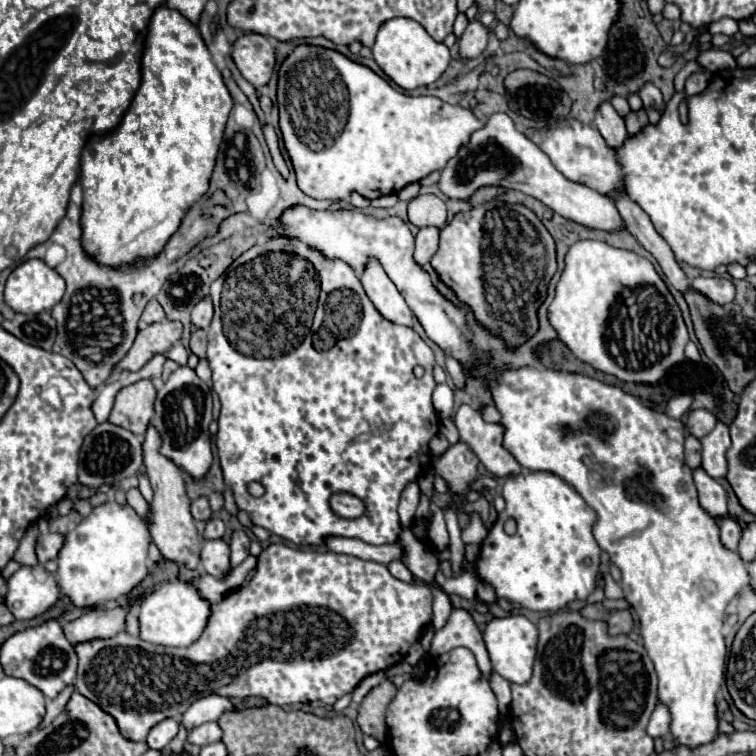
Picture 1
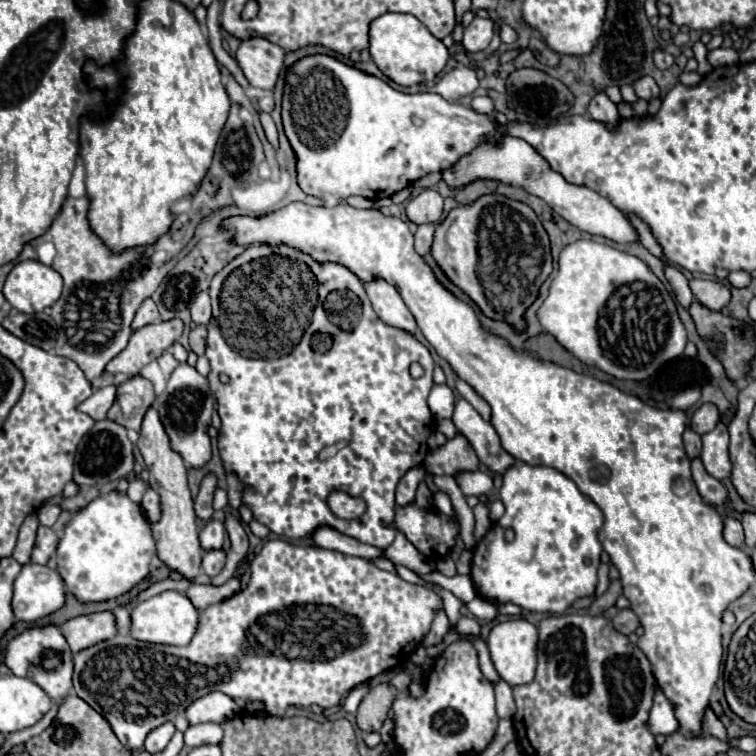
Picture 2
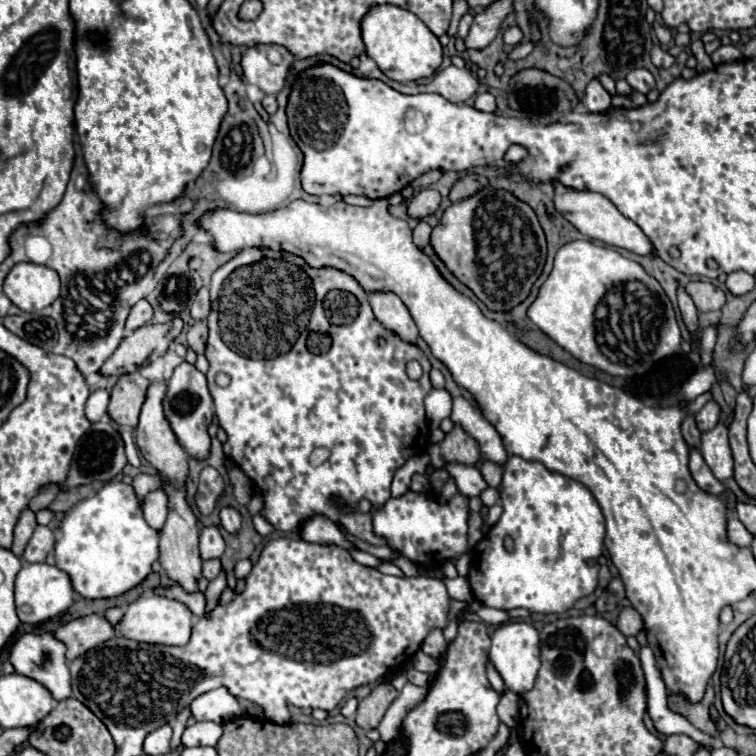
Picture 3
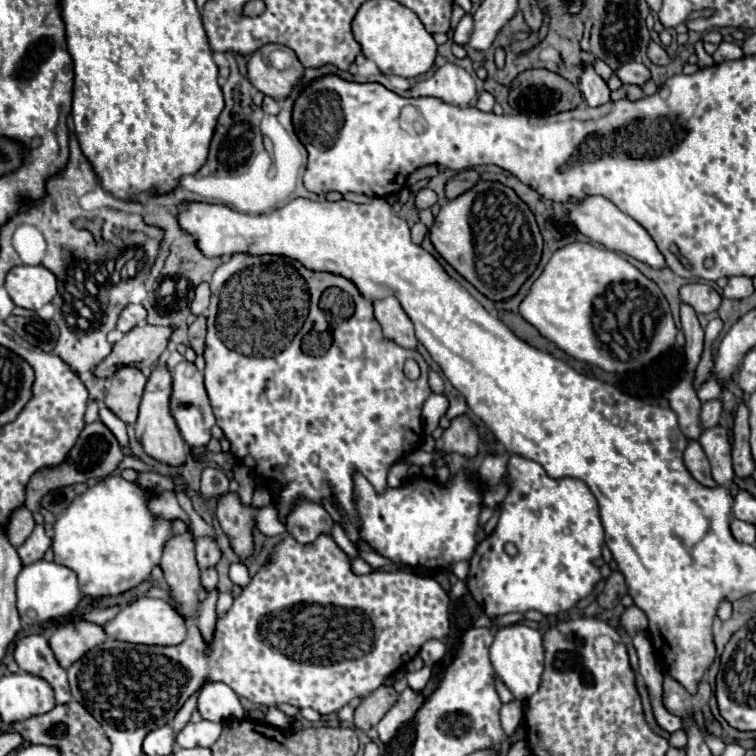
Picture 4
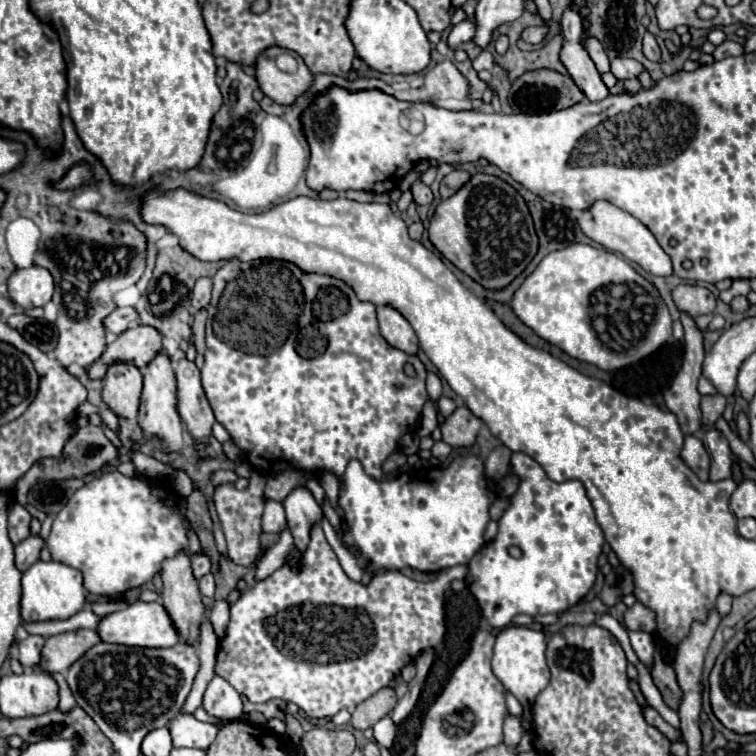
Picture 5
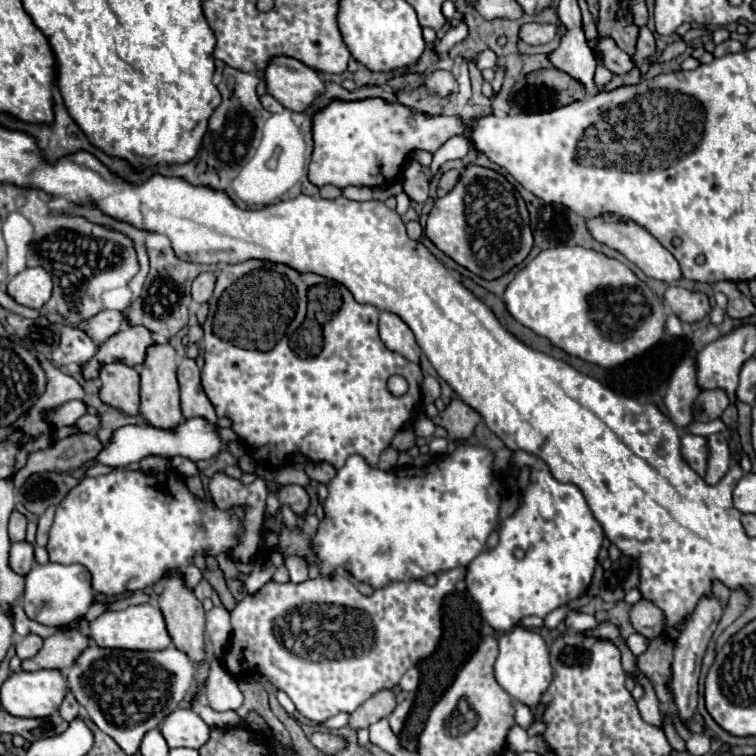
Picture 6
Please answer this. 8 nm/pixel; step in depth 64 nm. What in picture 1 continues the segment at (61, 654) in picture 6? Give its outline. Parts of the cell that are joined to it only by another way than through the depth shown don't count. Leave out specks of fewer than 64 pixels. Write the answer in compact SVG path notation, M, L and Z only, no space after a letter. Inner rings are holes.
M110 608L110 610L94 610L82 614L72 622L62 622L64 634L72 646L98 638L112 638L124 630L126 608Z

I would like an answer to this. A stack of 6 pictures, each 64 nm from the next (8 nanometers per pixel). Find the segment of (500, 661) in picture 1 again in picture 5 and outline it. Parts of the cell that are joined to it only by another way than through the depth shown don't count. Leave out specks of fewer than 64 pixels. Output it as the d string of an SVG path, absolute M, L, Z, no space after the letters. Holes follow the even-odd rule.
M508 626L496 636L492 670L502 686L518 698L518 702L526 708L532 706L536 696L548 686L550 670L546 664L546 636L538 630L526 626Z

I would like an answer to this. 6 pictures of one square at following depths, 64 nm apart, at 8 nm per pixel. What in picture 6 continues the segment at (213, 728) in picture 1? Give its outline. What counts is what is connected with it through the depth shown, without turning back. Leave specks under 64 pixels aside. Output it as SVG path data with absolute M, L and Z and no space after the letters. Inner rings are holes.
M178 708L176 712L170 712L160 728L158 728L168 744L168 748L188 746L188 748L200 748L210 738L210 728L202 722L202 718L194 710Z

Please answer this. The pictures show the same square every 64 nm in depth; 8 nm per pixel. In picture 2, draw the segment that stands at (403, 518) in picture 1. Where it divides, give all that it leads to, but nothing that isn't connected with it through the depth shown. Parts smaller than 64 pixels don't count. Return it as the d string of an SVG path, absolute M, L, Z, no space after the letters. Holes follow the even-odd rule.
M418 464L416 468L410 468L410 470L400 478L400 484L396 486L396 502L402 504L402 506L414 502L416 486L418 486L418 482L425 476L426 472L422 464Z

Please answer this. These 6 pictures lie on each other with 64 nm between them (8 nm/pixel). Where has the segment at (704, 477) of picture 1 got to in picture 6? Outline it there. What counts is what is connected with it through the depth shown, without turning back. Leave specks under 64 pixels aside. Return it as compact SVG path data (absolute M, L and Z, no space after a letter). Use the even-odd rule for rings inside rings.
M682 434L682 456L690 464L690 468L704 478L706 474L706 460L708 460L708 442L704 436L696 434Z

